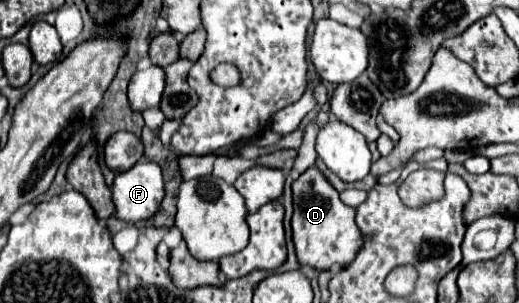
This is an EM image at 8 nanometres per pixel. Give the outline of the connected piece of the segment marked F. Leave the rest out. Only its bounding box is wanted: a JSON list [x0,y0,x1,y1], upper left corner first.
[111,162,165,224]

